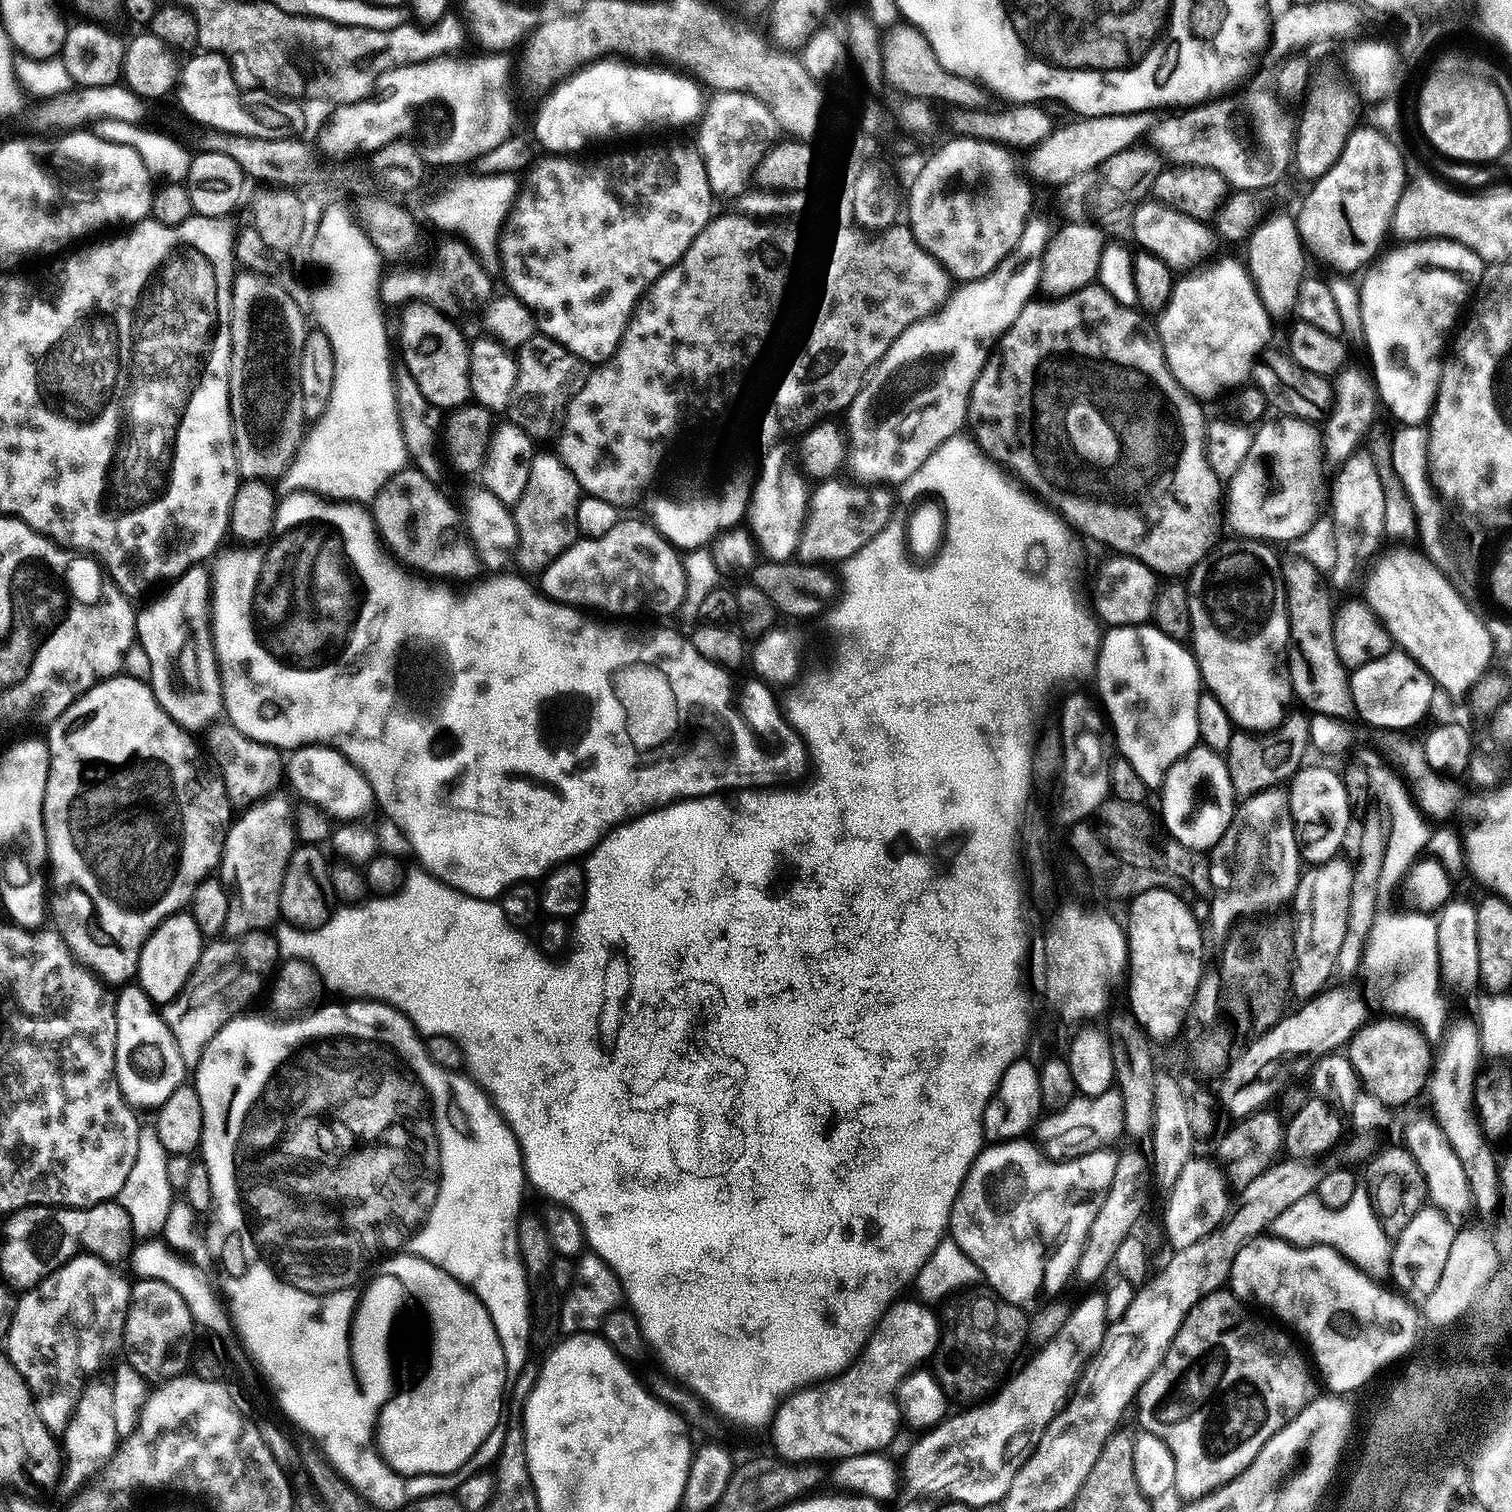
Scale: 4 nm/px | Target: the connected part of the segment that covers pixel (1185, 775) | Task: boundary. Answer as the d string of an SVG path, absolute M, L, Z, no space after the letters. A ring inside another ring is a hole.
M1205 744L1194 747L1169 769L1161 794L1163 827L1171 839L1185 847L1201 852L1211 851L1233 825L1236 795L1228 763L1221 753Z

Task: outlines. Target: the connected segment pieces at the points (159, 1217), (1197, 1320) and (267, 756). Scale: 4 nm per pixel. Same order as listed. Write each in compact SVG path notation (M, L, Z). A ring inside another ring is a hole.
M143 1125L139 1130L138 1155L130 1173L126 1176L122 1190L119 1191L116 1201L126 1210L133 1233L140 1238L152 1238L159 1235L166 1224L166 1217L170 1206L174 1202L174 1190L169 1184L166 1175L166 1162L169 1153L162 1146L153 1125Z
M1223 1288L1223 1290L1210 1295L1207 1293L1199 1304L1191 1307L1189 1313L1186 1314L1181 1327L1164 1355L1163 1361L1137 1392L1136 1411L1138 1410L1138 1420L1141 1424L1139 1427L1143 1431L1162 1438L1162 1442L1166 1442L1166 1446L1174 1454L1175 1482L1173 1491L1176 1494L1179 1493L1184 1497L1182 1499L1188 1502L1203 1498L1231 1481L1257 1457L1257 1454L1273 1438L1274 1434L1284 1428L1293 1417L1301 1413L1298 1406L1302 1404L1302 1398L1304 1398L1304 1368L1302 1368L1302 1364L1306 1360L1305 1355L1294 1346L1284 1346L1284 1336L1276 1330L1272 1331L1268 1338L1262 1332L1251 1332L1252 1326L1245 1309L1247 1310L1247 1307L1242 1300L1235 1297L1229 1289Z
M231 726L220 728L213 734L212 748L216 751L214 763L225 782L226 794L232 806L251 806L279 789L276 787L286 772L286 760L281 749L246 738Z

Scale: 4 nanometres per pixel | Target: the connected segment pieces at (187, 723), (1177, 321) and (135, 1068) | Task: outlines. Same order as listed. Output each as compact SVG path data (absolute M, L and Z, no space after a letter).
M203 565L190 567L175 580L164 594L136 613L136 637L140 648L146 651L151 674L148 679L153 694L164 711L183 729L197 732L210 725L223 713L220 669L212 645L211 575Z
M1222 258L1212 266L1207 265L1188 278L1173 285L1171 298L1161 309L1156 329L1164 349L1169 369L1186 390L1199 398L1216 396L1235 384L1246 381L1259 355L1271 343L1272 320L1247 265L1240 259Z
M137 983L122 984L114 999L115 1066L119 1089L135 1109L159 1108L174 1090L185 1083L188 1067L161 1013Z

